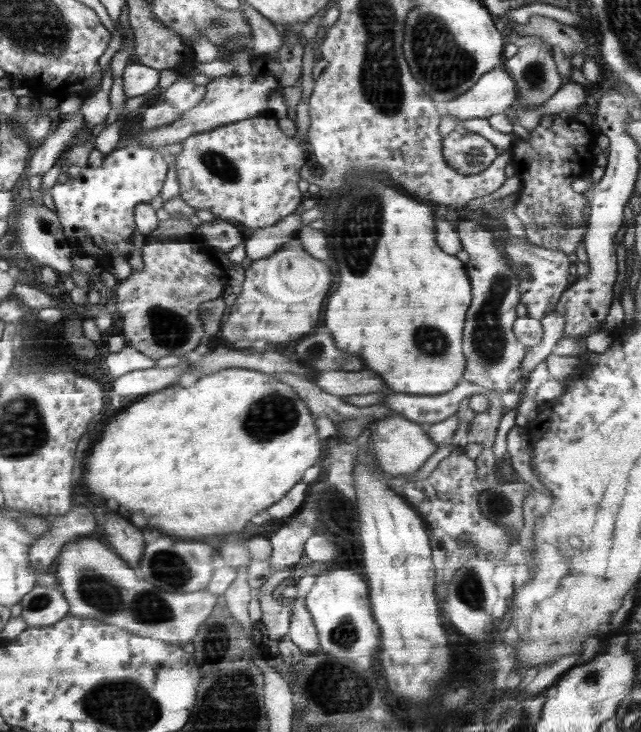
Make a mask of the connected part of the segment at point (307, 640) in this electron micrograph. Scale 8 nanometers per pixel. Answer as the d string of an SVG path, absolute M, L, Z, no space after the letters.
M302 597L294 598L287 637L292 639L303 654L315 654L320 649L312 615L308 612L305 599Z

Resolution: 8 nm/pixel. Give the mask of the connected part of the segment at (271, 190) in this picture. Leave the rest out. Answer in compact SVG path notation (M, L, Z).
M300 84L286 87L282 93L288 107L297 106L297 129L293 137L280 132L278 120L264 118L263 113L195 134L182 142L184 150L176 155L182 184L181 198L196 210L210 210L222 219L247 226L246 236L278 223L302 202L298 180L304 164L304 140L308 126L311 126L309 101L301 99Z

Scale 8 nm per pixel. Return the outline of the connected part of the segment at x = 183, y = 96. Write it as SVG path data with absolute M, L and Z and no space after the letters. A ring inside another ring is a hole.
M184 74L167 88L165 98L174 106L177 106L184 114L197 107L208 96L208 92L208 86L194 84L187 77L187 74Z

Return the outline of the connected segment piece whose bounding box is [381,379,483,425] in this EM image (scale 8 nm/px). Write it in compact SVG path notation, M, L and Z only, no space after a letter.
M462 379L452 391L442 395L386 394L381 404L410 421L434 425L456 415L460 402L477 393L483 393L483 388Z

